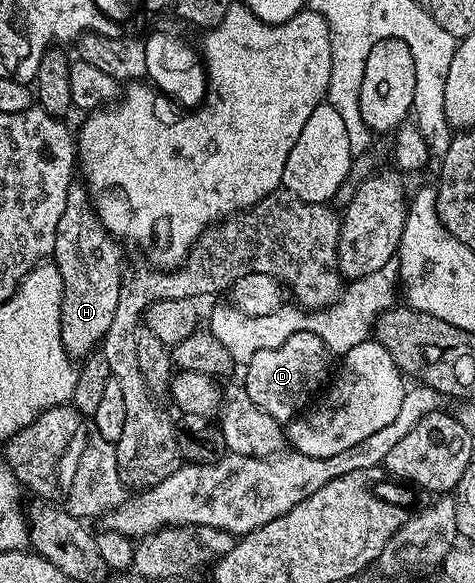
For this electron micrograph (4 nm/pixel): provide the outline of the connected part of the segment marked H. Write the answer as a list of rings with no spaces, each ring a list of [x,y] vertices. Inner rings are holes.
[[[75,181],[67,193],[67,205],[63,205],[63,217],[59,217],[59,229],[55,229],[55,245],[51,261],[63,277],[63,305],[61,306],[61,340],[67,354],[81,361],[94,354],[111,329],[111,317],[119,306],[121,292],[122,244],[109,234],[99,221],[89,188]]]

